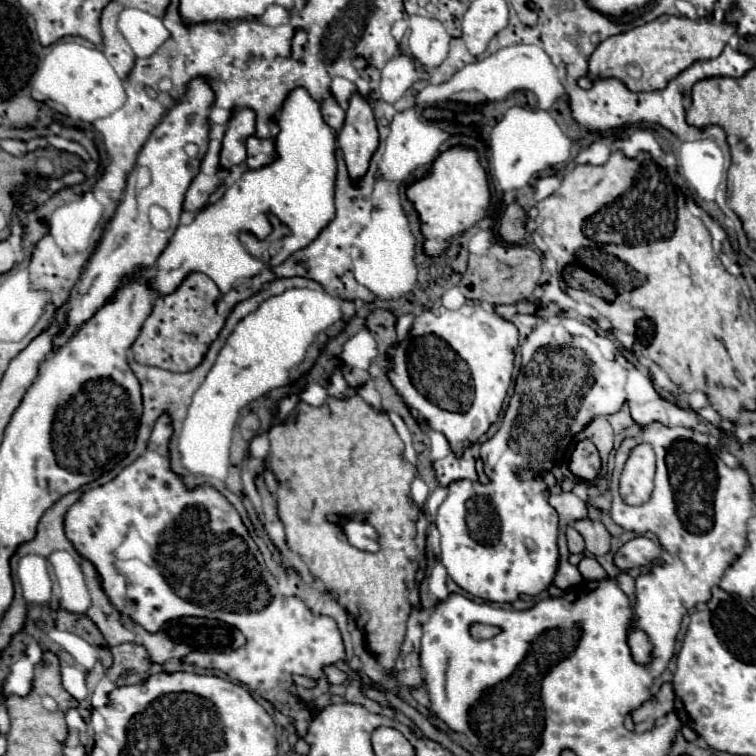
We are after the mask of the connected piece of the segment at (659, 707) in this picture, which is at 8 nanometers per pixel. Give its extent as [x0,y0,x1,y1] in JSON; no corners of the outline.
[632,683,674,723]

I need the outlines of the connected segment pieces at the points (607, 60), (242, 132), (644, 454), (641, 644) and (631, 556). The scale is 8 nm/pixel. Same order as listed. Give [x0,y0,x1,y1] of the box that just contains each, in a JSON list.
[[578,15,736,91],[220,109,256,169],[620,443,656,505],[628,631,652,663],[614,537,662,571]]

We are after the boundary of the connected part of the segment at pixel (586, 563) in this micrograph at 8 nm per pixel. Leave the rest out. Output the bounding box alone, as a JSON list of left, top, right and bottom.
[578,556,608,581]

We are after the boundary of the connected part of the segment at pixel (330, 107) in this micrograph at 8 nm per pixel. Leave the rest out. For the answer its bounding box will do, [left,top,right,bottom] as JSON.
[322,97,344,131]

